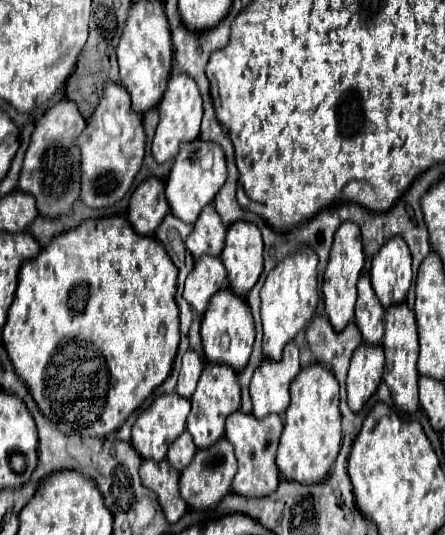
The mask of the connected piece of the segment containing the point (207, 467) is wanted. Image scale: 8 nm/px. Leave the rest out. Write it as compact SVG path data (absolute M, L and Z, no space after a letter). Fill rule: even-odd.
M221 438L219 442L215 442L211 448L199 450L193 458L193 462L181 472L179 478L179 486L181 486L181 496L187 502L187 506L195 508L195 510L209 510L215 508L219 504L219 500L231 492L231 480L237 472L237 460L235 460L235 452L231 448L231 444Z

